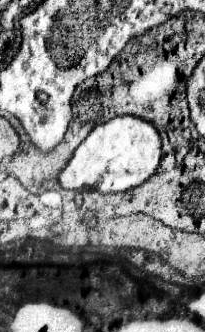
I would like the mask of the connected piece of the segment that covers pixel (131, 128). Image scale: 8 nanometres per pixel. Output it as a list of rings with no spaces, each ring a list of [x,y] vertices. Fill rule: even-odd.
[[[119,116],[91,130],[73,152],[59,182],[67,190],[97,190],[103,194],[127,192],[155,176],[161,156],[161,136],[151,122],[139,116]]]

